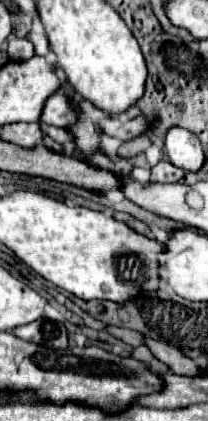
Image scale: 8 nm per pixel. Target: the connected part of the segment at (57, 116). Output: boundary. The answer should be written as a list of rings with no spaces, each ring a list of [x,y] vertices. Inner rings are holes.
[[[61,91],[47,99],[43,113],[41,113],[43,123],[63,127],[63,129],[69,129],[71,125],[75,125],[77,117],[79,117],[79,107],[75,105],[73,97],[63,95]]]

